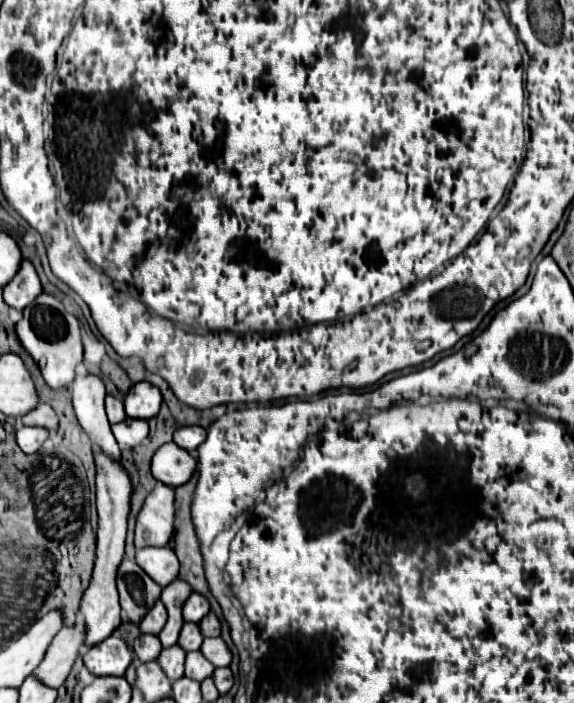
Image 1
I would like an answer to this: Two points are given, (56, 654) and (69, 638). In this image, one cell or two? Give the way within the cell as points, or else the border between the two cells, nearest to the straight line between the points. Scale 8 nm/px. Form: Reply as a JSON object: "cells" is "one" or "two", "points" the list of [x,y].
{"cells":"one","points":[[64,647]]}

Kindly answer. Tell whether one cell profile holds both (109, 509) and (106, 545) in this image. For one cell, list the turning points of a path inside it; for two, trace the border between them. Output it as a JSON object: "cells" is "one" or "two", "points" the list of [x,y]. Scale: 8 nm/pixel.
{"cells":"one","points":[[108,527]]}

